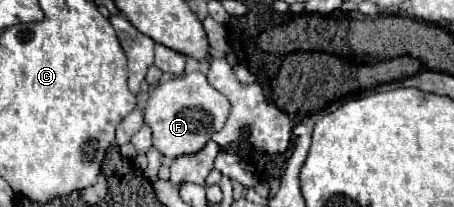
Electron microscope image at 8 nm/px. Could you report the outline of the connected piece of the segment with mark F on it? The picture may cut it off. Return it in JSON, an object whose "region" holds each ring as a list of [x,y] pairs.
{"region":[[[193,71],[151,89],[151,97],[145,107],[145,123],[153,131],[153,147],[161,155],[177,159],[181,155],[199,153],[211,135],[223,127],[229,111],[229,99],[213,89],[203,73]]]}

